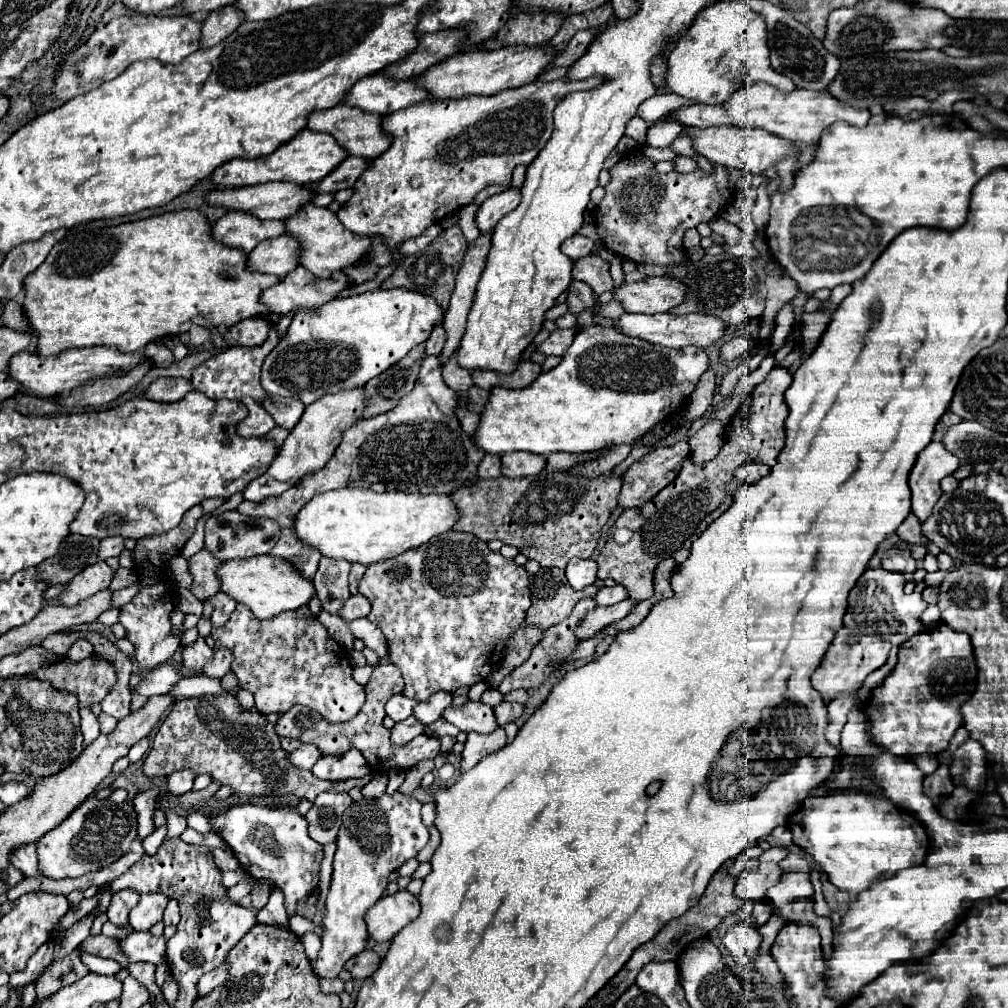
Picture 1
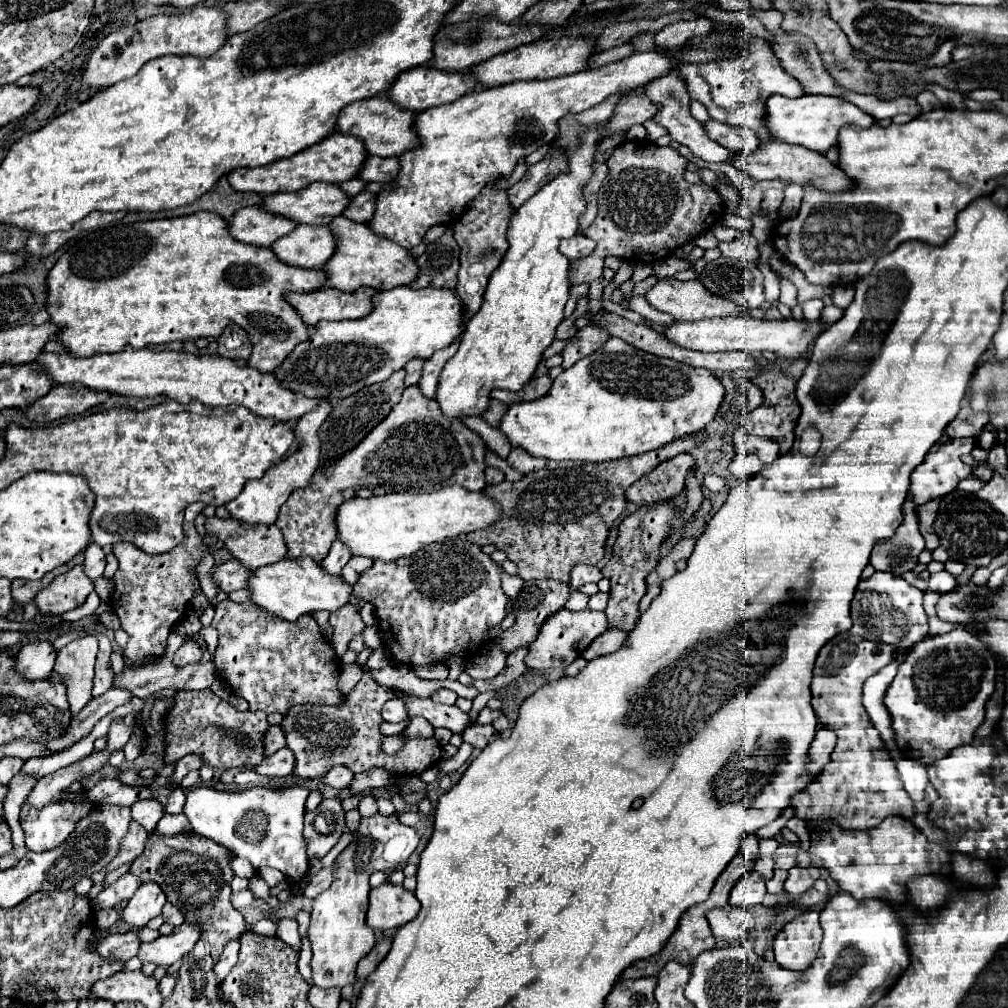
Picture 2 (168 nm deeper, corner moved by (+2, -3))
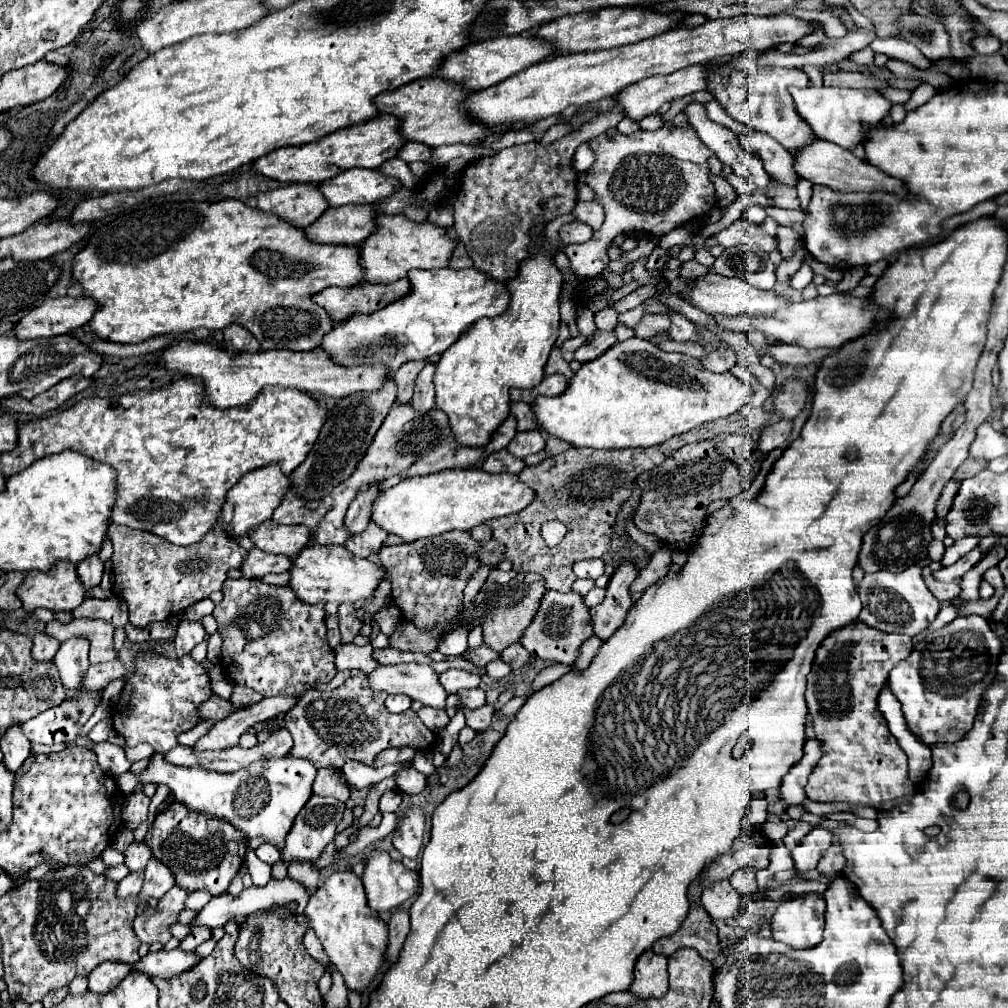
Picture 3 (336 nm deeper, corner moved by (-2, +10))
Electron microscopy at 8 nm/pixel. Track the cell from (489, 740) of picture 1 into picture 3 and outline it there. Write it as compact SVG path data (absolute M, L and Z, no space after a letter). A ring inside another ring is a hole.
M485 704L481 708L475 708L475 710L469 710L469 708L463 708L463 714L465 714L465 720L467 720L467 726L477 730L477 732L483 732L491 726L491 718L493 718L493 706Z

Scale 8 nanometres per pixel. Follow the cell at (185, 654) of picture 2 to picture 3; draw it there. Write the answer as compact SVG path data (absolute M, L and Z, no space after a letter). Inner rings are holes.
M183 620L177 628L177 634L175 634L175 650L177 650L177 656L185 656L189 654L199 642L203 642L205 638L205 630L201 626L201 622L187 622Z

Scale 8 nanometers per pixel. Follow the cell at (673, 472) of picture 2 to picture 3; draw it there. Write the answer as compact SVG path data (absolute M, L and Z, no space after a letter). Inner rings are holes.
M711 440L685 444L673 456L665 458L663 464L641 474L637 478L637 484L643 490L635 514L637 528L641 532L659 538L663 546L667 546L669 550L679 550L679 552L691 552L691 548L697 544L705 528L707 506L713 500L735 498L743 492L743 478L737 464L721 456ZM679 486L681 486L681 494L679 494Z

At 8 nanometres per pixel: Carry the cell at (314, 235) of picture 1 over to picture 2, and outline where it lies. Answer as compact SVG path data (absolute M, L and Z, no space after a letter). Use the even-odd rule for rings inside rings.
M339 215L333 217L327 227L335 239L335 253L323 265L329 287L347 293L359 287L373 287L377 291L383 291L383 289L407 285L409 281L413 281L413 277L417 277L415 259L411 259L409 253L399 245L393 245L393 241L385 241L377 237L373 231L367 229L367 225L349 221L347 217Z

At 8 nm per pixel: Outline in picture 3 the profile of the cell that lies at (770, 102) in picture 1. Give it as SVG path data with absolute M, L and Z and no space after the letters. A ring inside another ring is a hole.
M789 88L797 112L807 120L807 124L813 128L815 136L829 136L829 142L839 144L847 150L853 150L857 144L863 144L867 140L865 130L875 128L883 122L883 118L891 110L891 102L885 100L877 90L851 90L851 88Z

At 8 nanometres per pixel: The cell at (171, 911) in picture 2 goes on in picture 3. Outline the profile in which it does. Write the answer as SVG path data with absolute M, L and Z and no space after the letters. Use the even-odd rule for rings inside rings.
M197 890L197 892L193 892L193 894L189 896L189 900L187 900L187 908L191 908L191 910L201 910L211 898L213 898L213 896L211 896L209 892L205 892L205 890Z

